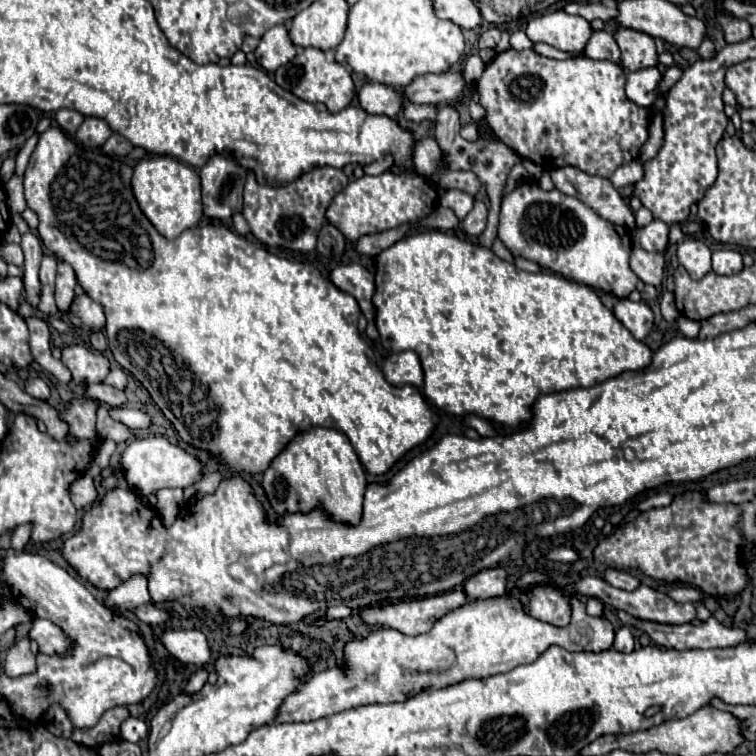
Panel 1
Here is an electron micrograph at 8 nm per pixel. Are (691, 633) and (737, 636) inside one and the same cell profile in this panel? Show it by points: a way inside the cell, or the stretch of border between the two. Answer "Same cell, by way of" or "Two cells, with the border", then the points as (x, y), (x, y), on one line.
Same cell, by way of (714, 633)

